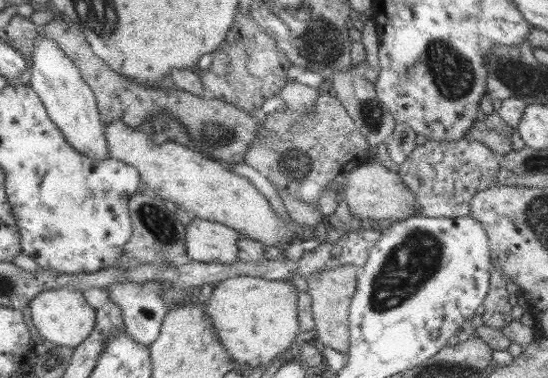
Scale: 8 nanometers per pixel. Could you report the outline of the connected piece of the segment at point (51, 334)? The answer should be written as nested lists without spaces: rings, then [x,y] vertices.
[[[71,287],[47,289],[31,299],[31,318],[43,340],[74,349],[91,334],[96,323],[96,312],[85,300],[82,291]]]

